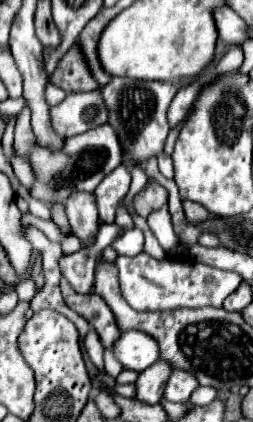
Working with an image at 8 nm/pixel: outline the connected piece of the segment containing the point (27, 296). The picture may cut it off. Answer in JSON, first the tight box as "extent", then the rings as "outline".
{"extent":[16,280,36,300],"outline":[[[24,280],[24,282],[20,282],[16,286],[16,294],[18,294],[20,300],[32,300],[34,292],[36,292],[36,288],[34,288],[34,282],[32,280]]]}

